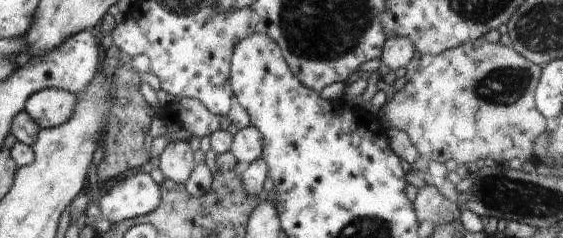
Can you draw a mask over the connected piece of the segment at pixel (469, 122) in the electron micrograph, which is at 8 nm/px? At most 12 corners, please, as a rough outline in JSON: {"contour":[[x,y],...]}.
{"contour":[[414,51],[378,114],[419,157],[533,160],[543,67]]}

